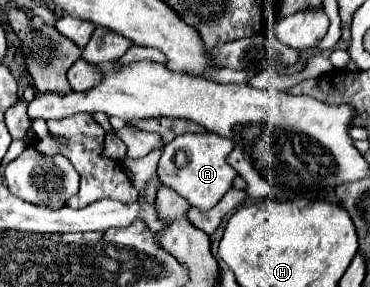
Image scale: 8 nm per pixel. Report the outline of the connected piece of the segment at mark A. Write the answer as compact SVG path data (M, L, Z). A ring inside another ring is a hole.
M213 131L183 133L163 147L157 171L159 179L167 187L175 189L181 197L185 197L189 205L197 207L199 211L209 211L233 187L233 179L237 177L237 171L227 163L231 149L233 149L231 139L217 135Z

